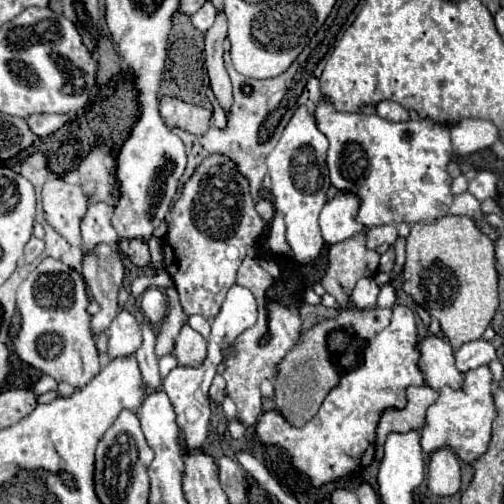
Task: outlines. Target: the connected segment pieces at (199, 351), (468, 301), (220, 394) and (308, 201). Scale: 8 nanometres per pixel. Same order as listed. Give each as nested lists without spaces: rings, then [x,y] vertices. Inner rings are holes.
[[[184,325],[176,339],[174,355],[180,365],[198,367],[206,357],[206,339],[200,333],[196,333],[194,329],[190,329],[188,325]]]
[[[446,215],[434,225],[414,223],[406,237],[406,265],[402,271],[404,291],[420,303],[434,319],[440,321],[450,345],[458,349],[468,341],[482,337],[498,309],[498,271],[494,243],[480,233],[470,217]],[[450,271],[456,279],[454,297],[444,299],[440,293],[440,273]]]
[[[216,375],[216,377],[214,377],[214,383],[212,383],[212,387],[210,387],[210,399],[216,401],[216,403],[222,403],[222,399],[226,397],[224,389],[226,389],[226,383],[224,383],[222,375]]]
[[[298,107],[290,123],[286,125],[278,145],[268,155],[268,173],[272,177],[274,201],[274,219],[264,239],[264,249],[268,253],[284,253],[300,263],[310,263],[322,251],[324,239],[320,235],[318,215],[326,203],[326,191],[330,187],[326,151],[326,135],[316,127],[316,121],[308,113],[308,109]]]

